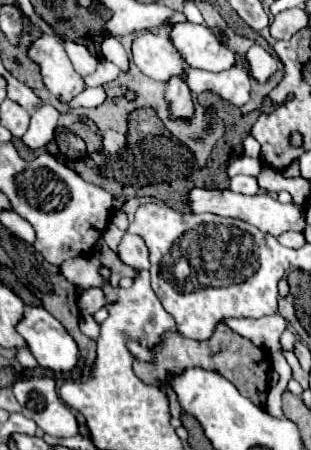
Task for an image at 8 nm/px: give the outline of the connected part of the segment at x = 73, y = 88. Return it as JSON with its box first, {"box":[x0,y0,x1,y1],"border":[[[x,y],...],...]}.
{"box":[28,33,84,103],"border":[[[40,33],[40,37],[32,41],[32,49],[28,49],[28,57],[40,67],[44,85],[62,103],[68,103],[84,89],[82,77],[74,71],[64,47],[56,37],[48,33]]]}

